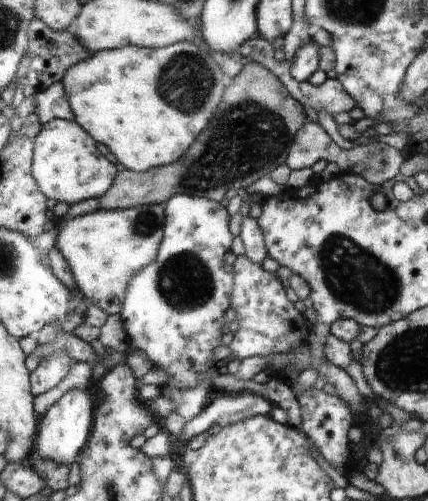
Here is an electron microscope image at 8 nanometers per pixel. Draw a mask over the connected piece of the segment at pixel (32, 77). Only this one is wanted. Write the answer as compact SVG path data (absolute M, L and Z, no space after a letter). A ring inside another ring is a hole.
M33 19L30 23L30 43L31 61L24 82L31 84L35 90L47 89L54 83L61 82L68 69L91 55L89 50L77 41L73 31L51 29L38 19Z

